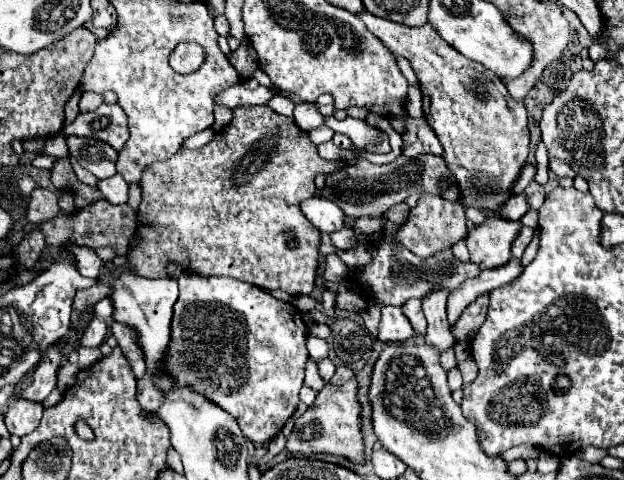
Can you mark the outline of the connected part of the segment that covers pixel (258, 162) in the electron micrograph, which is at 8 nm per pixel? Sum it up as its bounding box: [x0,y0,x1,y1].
[126,106,348,296]

